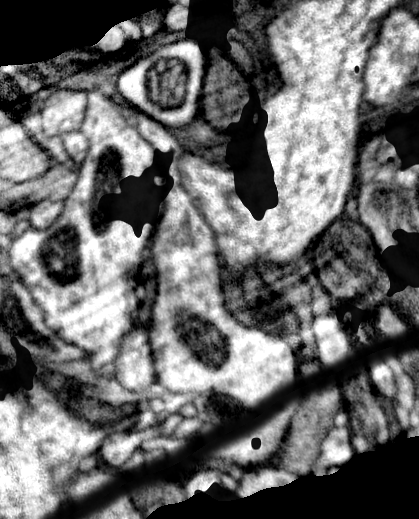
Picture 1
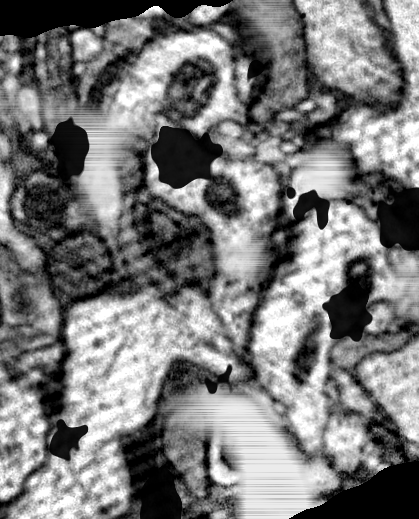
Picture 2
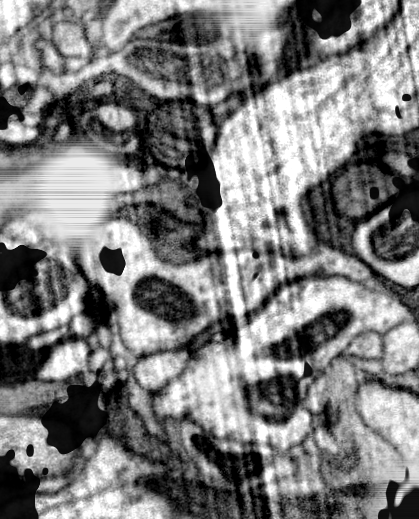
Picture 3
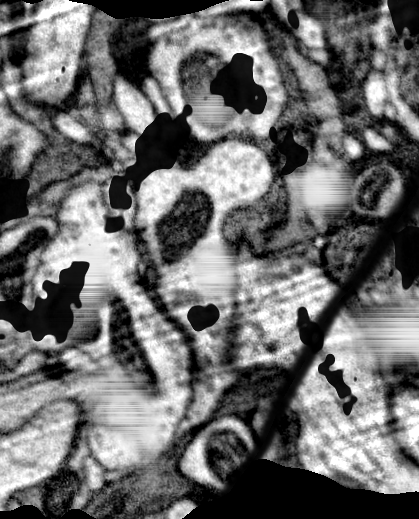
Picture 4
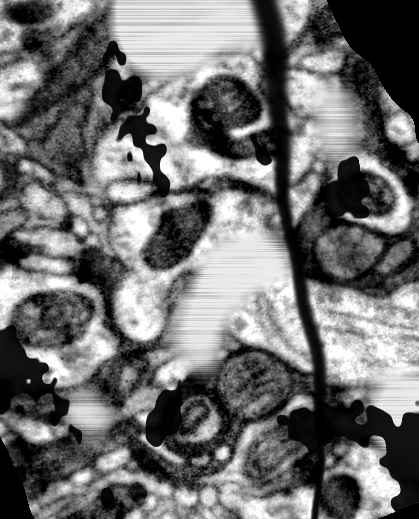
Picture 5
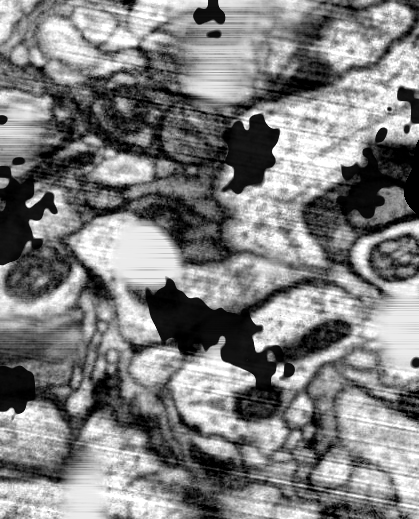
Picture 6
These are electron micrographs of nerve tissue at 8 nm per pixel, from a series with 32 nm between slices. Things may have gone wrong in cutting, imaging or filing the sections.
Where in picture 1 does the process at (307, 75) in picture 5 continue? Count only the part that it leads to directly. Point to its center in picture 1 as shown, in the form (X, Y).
(62, 111)

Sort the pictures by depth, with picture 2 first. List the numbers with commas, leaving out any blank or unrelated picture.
2, 6, 1, 3, 4, 5

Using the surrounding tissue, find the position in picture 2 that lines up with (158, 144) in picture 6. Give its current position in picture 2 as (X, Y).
(86, 230)

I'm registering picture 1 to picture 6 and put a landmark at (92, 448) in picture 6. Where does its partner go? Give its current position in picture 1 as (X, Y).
(70, 444)

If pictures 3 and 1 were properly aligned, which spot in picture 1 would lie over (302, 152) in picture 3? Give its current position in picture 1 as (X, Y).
(287, 151)

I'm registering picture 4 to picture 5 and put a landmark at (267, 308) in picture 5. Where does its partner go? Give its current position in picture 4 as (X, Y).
(294, 296)

